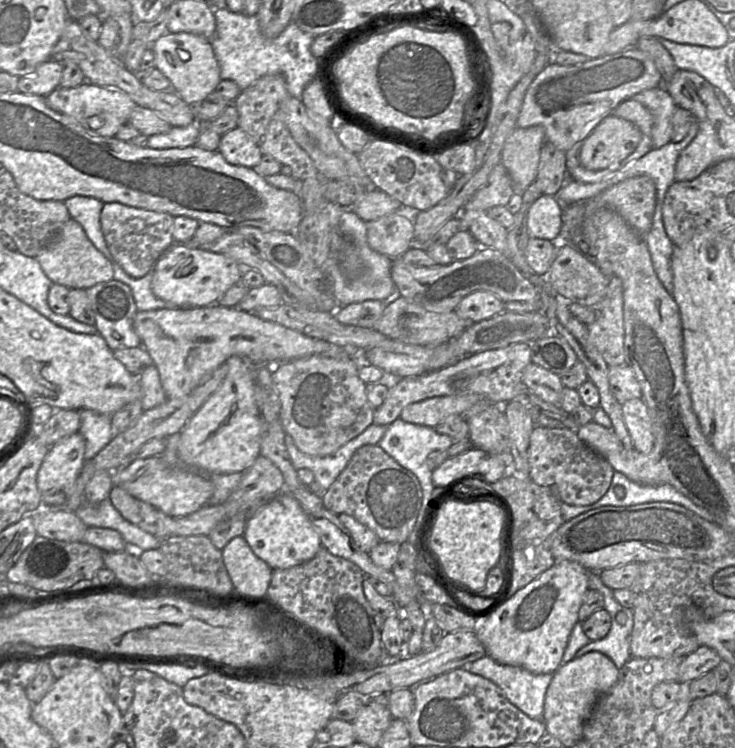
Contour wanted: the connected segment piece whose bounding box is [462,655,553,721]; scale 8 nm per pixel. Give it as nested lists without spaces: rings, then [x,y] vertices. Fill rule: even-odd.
[[[488,655],[462,669],[492,681],[524,714],[543,721],[545,695],[553,674],[534,674],[521,667],[501,664]]]

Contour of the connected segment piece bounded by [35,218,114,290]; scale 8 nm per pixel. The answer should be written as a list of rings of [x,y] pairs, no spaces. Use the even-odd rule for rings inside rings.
[[[74,219],[65,222],[55,238],[35,257],[53,284],[71,289],[88,289],[113,279],[112,263],[94,246]]]

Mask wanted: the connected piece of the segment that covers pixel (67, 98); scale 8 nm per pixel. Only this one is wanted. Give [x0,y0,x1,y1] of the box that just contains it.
[45,82,137,137]

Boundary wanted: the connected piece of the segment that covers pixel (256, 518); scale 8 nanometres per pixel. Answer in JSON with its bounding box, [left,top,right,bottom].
[243,491,322,569]

